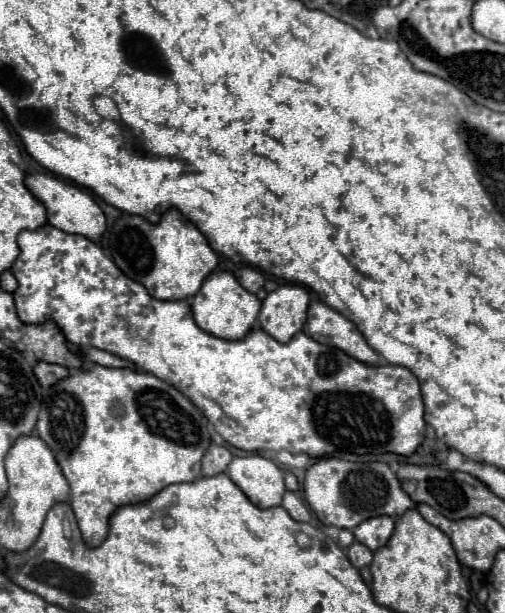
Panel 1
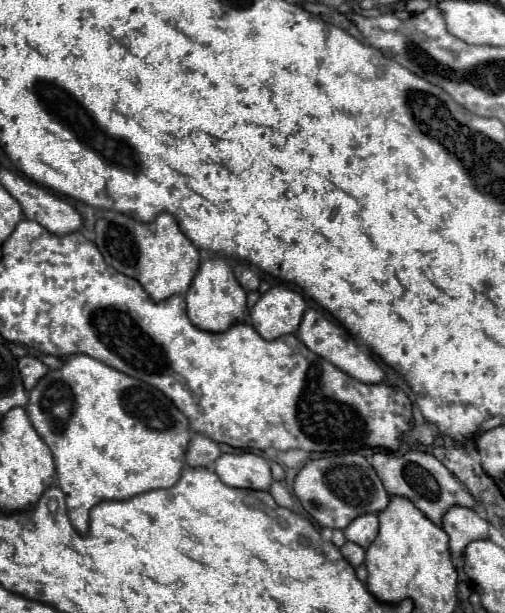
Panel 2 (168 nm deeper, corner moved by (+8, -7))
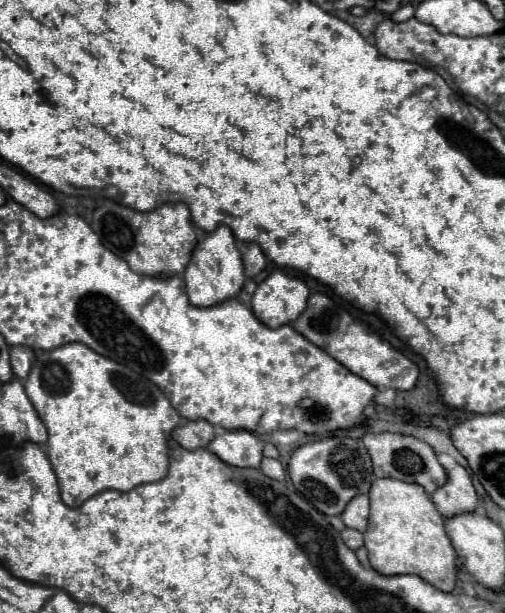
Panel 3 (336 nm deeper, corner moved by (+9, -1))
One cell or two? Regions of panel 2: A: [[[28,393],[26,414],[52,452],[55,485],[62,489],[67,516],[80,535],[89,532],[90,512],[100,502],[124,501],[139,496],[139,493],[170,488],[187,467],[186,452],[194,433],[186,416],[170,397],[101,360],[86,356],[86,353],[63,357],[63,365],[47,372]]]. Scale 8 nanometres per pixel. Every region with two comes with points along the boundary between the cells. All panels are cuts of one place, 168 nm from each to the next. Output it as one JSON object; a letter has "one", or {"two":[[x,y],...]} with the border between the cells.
{"A":"one"}

